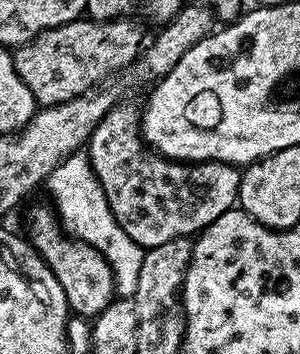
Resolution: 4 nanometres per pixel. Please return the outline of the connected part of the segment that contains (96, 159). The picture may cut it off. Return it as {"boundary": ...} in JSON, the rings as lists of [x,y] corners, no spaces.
{"boundary":[[[118,102],[108,111],[106,118],[98,122],[94,134],[86,145],[86,155],[102,190],[106,194],[106,202],[110,202],[110,210],[114,218],[118,218],[118,226],[138,242],[145,250],[154,246],[162,246],[162,242],[170,242],[179,236],[195,237],[214,218],[222,218],[229,210],[237,207],[240,198],[241,169],[234,164],[223,164],[207,160],[201,164],[190,164],[182,160],[168,160],[159,152],[146,146],[141,135],[142,112],[132,104]]]}

